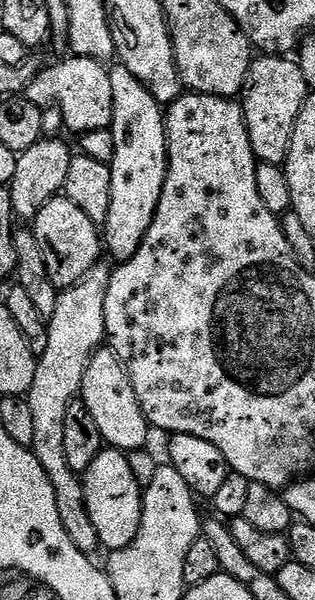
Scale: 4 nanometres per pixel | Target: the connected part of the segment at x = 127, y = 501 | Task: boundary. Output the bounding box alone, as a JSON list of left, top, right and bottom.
[82,448,144,551]

